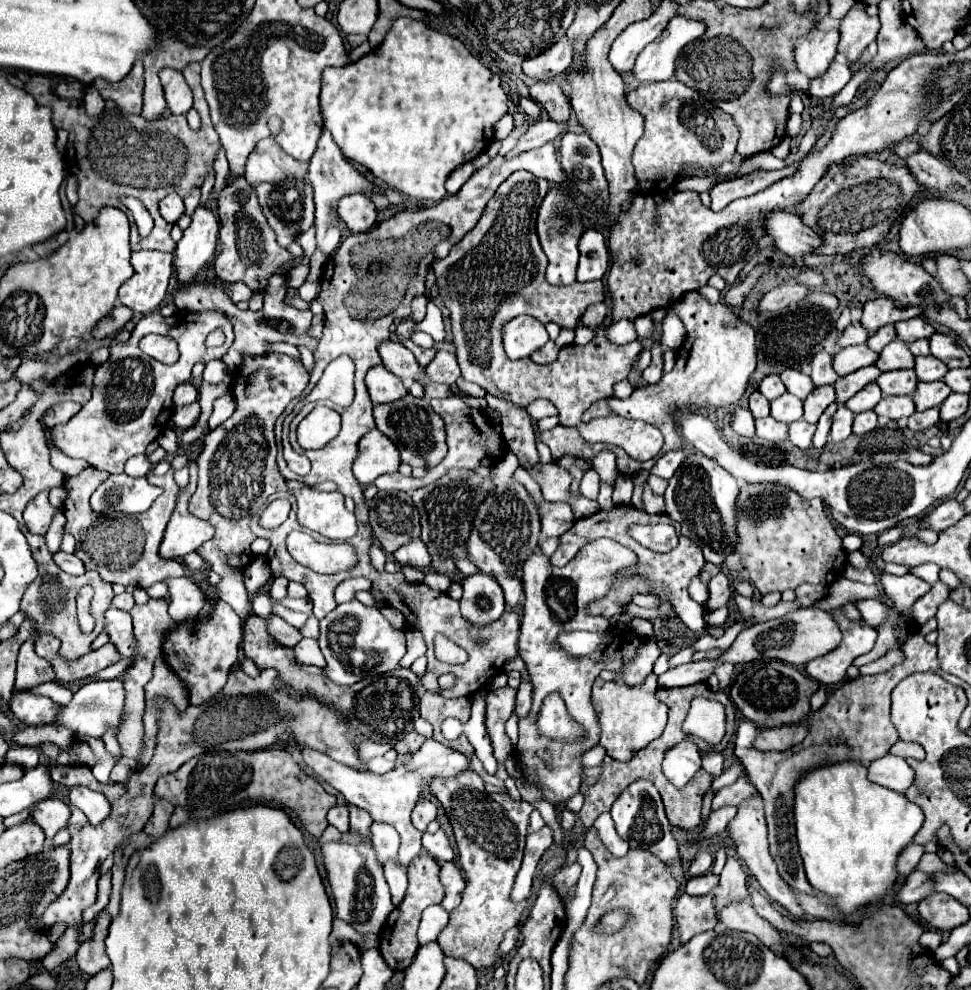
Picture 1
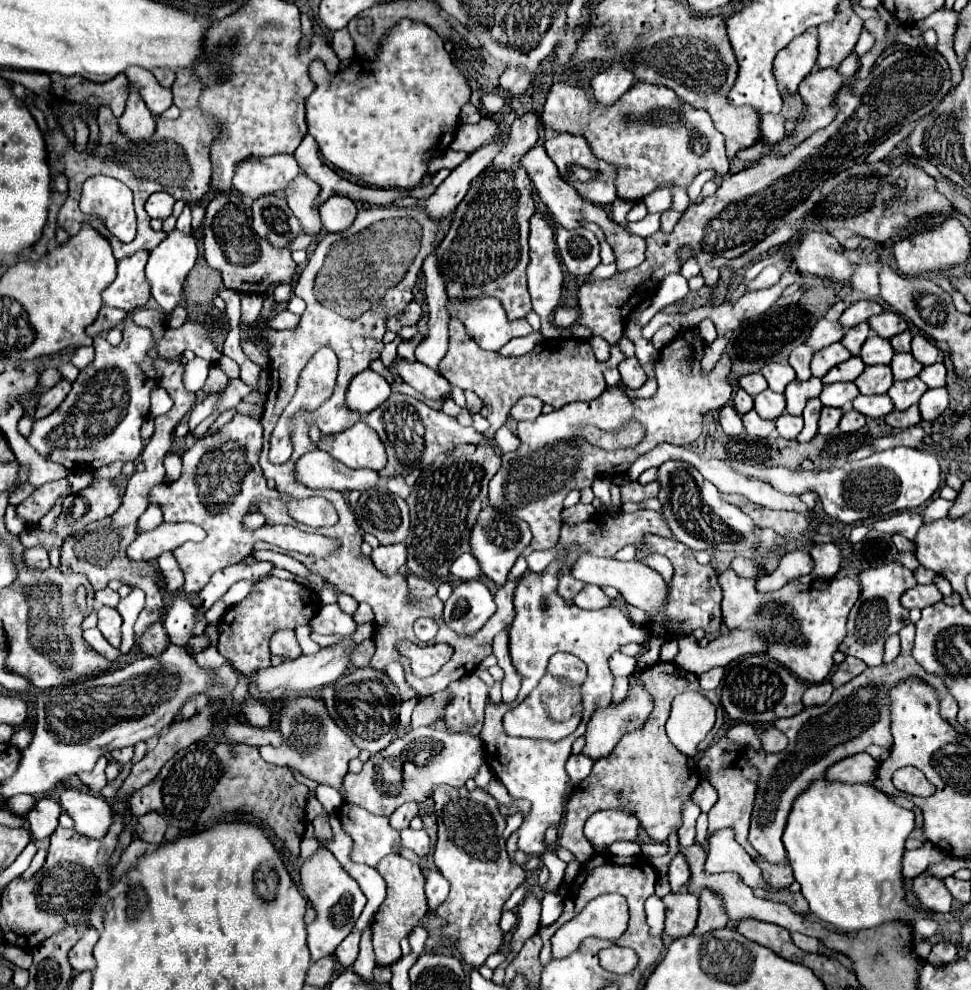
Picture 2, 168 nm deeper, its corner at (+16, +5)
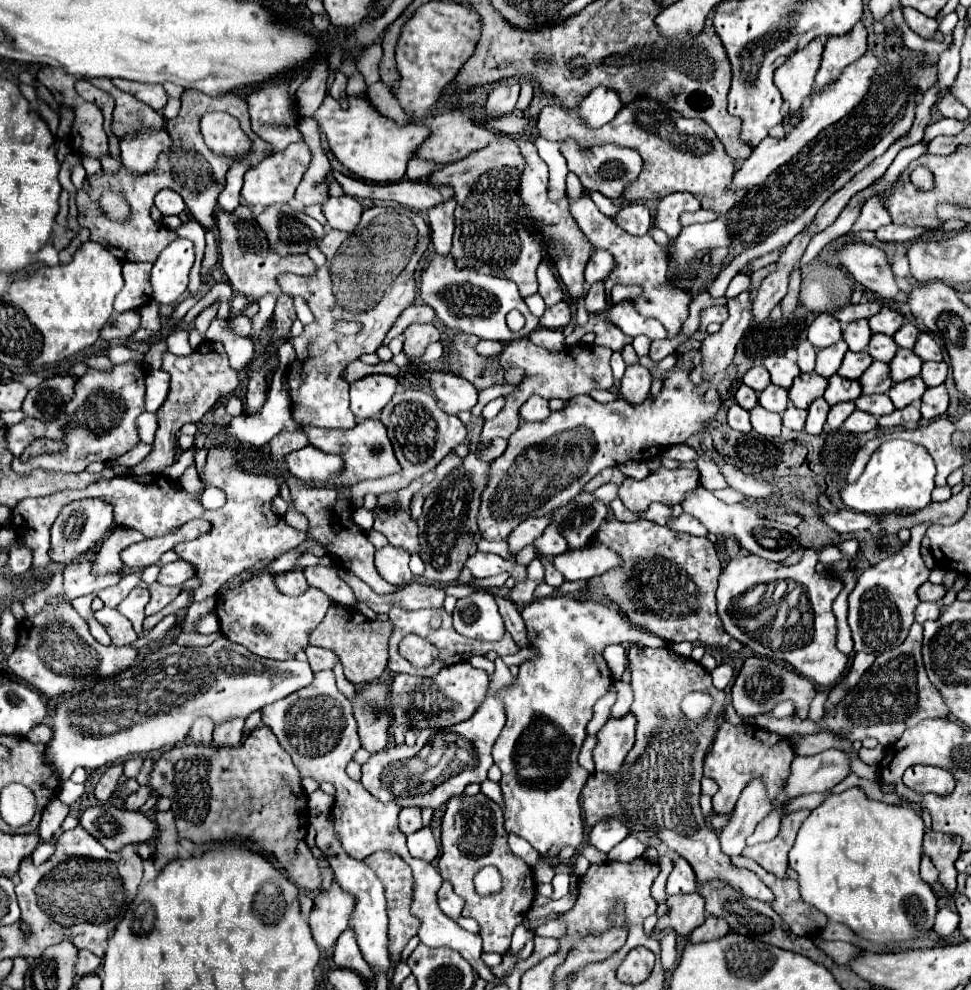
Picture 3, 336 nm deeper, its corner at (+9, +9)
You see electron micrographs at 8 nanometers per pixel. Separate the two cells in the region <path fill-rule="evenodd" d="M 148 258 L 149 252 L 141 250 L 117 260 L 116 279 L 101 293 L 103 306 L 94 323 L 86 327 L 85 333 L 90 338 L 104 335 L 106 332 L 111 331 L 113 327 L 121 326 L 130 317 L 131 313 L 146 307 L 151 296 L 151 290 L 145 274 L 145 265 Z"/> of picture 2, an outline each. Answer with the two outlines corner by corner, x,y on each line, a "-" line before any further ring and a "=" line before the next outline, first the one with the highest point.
141,250
117,260
116,279
101,293
103,304
129,315
146,307
151,296
145,274
148,258
149,252
=
103,304
97,319
95,319
94,323
86,327
85,333
88,334
90,338
104,335
106,332
111,331
113,327
121,326
129,317
130,315
126,313
126,311
108,307
108,305

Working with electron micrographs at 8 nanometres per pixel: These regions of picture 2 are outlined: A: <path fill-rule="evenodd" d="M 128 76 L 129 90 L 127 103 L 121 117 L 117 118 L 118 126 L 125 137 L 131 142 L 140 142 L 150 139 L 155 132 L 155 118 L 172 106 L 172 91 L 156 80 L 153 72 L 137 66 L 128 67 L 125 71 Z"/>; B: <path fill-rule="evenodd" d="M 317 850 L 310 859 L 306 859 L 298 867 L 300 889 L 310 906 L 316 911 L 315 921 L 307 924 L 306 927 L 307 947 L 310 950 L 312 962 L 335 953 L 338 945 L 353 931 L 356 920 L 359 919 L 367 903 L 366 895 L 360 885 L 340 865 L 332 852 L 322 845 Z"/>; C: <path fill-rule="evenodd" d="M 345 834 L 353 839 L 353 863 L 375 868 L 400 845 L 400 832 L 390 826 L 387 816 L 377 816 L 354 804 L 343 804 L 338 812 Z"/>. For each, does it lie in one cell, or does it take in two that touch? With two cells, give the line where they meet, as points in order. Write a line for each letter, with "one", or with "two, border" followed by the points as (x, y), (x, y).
A: two, border (130, 85), (138, 91), (145, 105), (155, 117)
B: one
C: one

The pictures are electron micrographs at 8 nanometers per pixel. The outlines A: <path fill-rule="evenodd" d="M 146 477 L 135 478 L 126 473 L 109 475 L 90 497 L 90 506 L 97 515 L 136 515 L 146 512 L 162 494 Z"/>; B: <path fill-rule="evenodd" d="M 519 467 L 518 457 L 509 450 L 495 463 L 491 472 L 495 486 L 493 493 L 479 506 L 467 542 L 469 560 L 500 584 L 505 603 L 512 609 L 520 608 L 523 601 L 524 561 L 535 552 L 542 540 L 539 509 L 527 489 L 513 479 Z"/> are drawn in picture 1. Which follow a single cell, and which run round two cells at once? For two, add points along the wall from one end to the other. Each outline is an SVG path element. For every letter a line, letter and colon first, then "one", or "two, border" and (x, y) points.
A: one
B: one

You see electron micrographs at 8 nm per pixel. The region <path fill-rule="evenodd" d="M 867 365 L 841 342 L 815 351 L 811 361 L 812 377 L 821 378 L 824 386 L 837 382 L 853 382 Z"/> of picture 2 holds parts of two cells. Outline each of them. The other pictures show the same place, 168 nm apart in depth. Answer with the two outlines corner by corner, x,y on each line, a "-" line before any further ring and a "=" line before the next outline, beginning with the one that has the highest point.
841,342
832,343
828,347
815,351
811,361
812,377
823,378
832,367
848,361
850,357
852,353
=
852,356
848,361
832,367
823,378
821,378
824,386
837,382
853,382
859,377
867,365
862,362
862,358
859,356

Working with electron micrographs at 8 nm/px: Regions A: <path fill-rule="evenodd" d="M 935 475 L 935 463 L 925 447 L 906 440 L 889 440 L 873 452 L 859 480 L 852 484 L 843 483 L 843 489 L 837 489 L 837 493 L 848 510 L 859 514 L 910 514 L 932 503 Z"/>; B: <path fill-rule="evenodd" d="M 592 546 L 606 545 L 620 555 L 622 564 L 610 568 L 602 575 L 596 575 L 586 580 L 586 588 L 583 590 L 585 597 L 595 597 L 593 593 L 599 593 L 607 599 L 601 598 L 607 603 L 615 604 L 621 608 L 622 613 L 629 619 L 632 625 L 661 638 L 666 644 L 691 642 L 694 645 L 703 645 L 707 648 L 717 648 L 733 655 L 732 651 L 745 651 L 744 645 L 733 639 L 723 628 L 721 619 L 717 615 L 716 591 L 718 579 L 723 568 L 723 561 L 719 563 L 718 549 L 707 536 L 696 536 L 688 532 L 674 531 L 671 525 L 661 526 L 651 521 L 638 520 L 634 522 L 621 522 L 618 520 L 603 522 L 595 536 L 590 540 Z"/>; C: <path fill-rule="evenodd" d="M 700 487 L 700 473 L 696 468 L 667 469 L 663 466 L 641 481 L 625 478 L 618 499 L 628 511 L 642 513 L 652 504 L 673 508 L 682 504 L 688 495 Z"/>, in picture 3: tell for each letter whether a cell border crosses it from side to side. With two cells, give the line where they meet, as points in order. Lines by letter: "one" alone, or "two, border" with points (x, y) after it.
A: one
B: one
C: one

